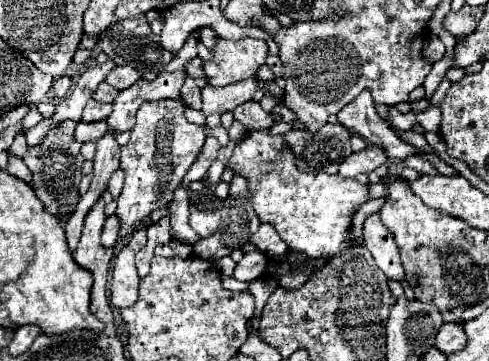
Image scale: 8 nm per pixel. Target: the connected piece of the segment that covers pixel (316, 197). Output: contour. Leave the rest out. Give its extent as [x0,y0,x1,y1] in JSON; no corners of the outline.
[226,129,370,257]

